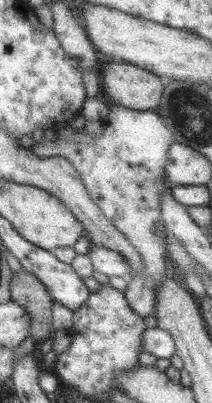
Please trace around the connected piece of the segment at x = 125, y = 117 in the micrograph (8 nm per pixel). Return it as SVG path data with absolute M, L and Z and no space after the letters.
M121 105L111 108L108 115L103 120L103 132L101 135L91 138L84 129L76 130L70 140L60 140L56 142L45 139L44 142L37 143L32 150L41 157L68 157L76 166L88 192L97 201L104 213L132 242L141 254L141 261L145 265L145 270L141 276L137 276L129 281L129 285L124 292L124 297L131 303L137 316L155 315L154 304L157 301L157 287L169 279L166 276L167 270L167 247L164 242L164 235L167 229L161 217L160 191L165 187L165 166L168 160L170 145L175 142L175 138L163 118L154 110L139 111L132 110Z

